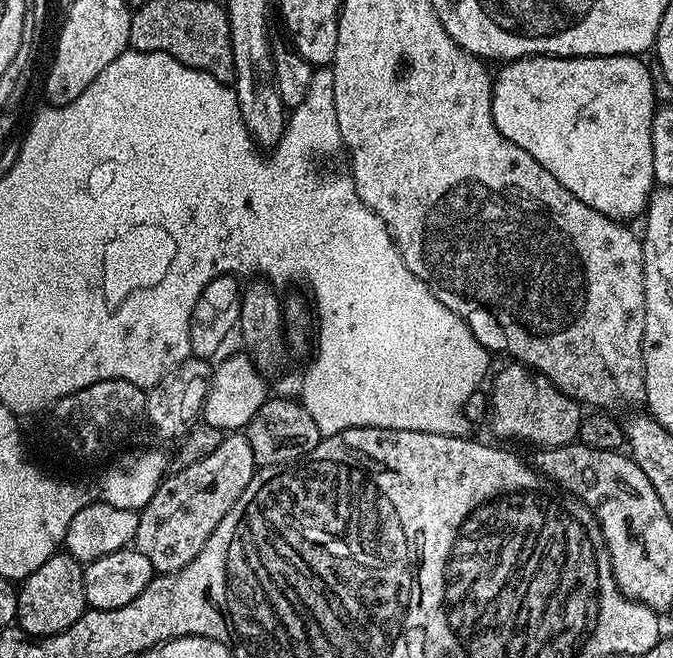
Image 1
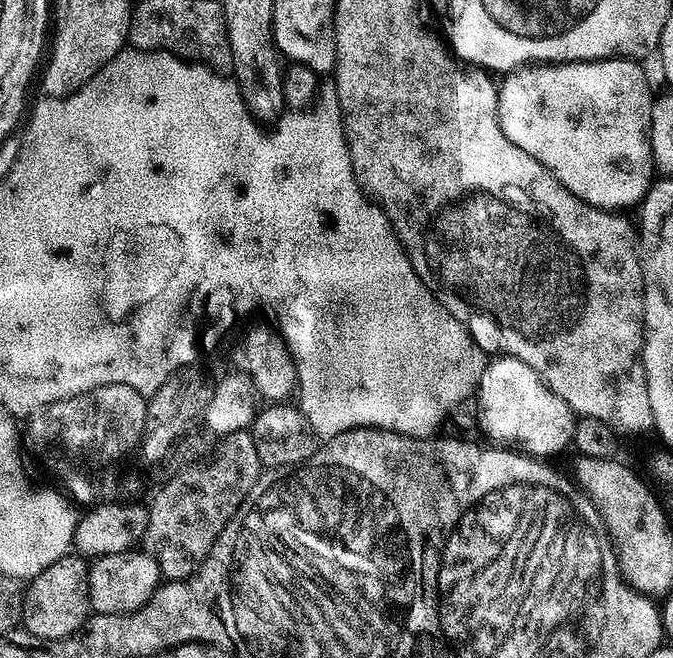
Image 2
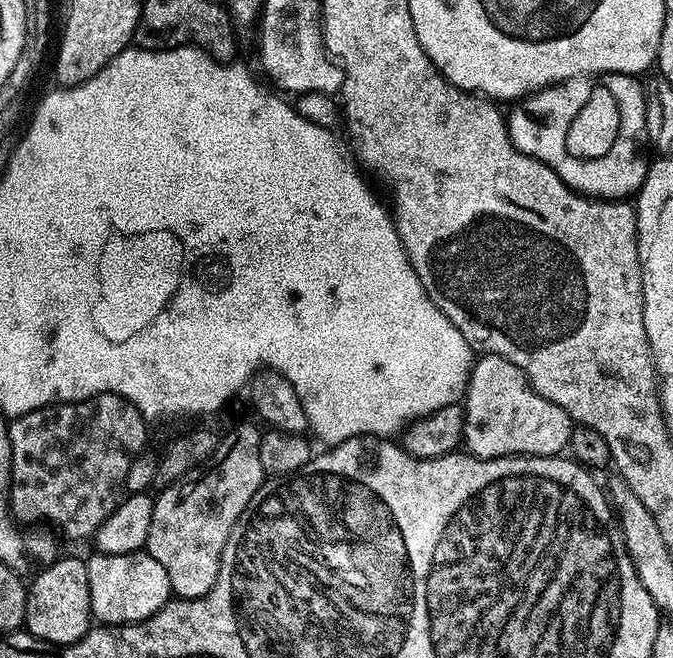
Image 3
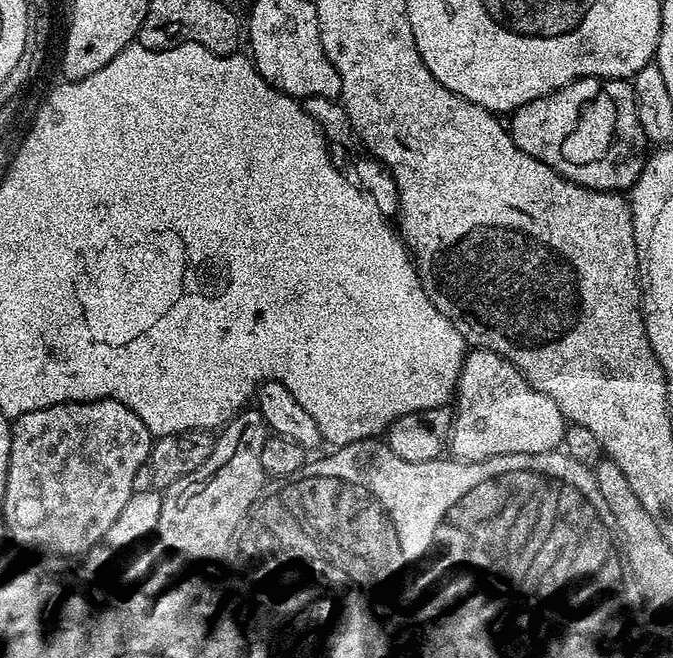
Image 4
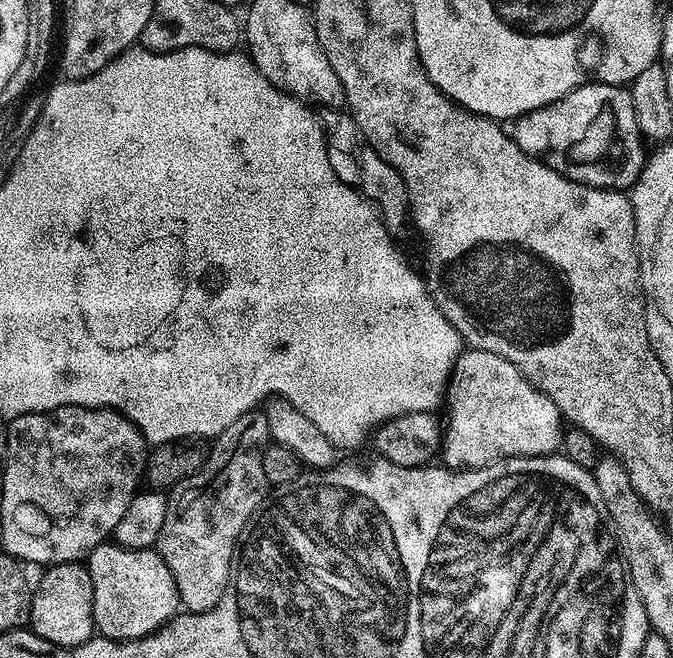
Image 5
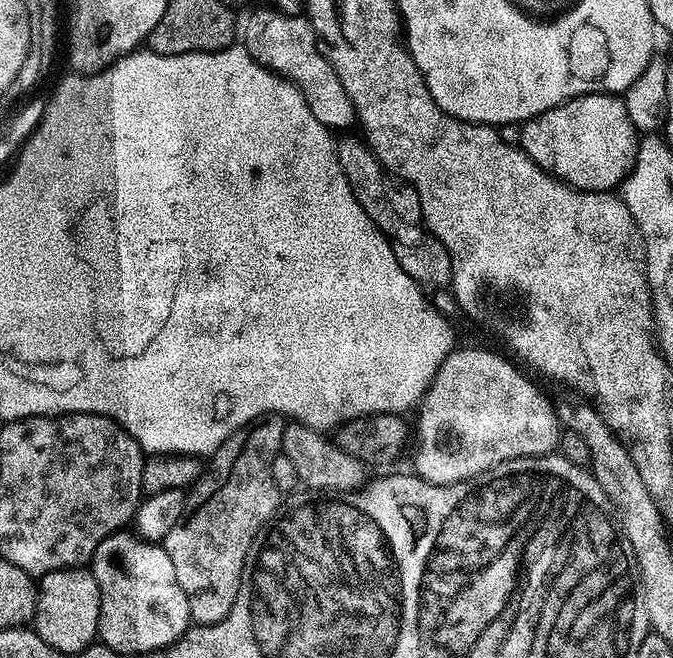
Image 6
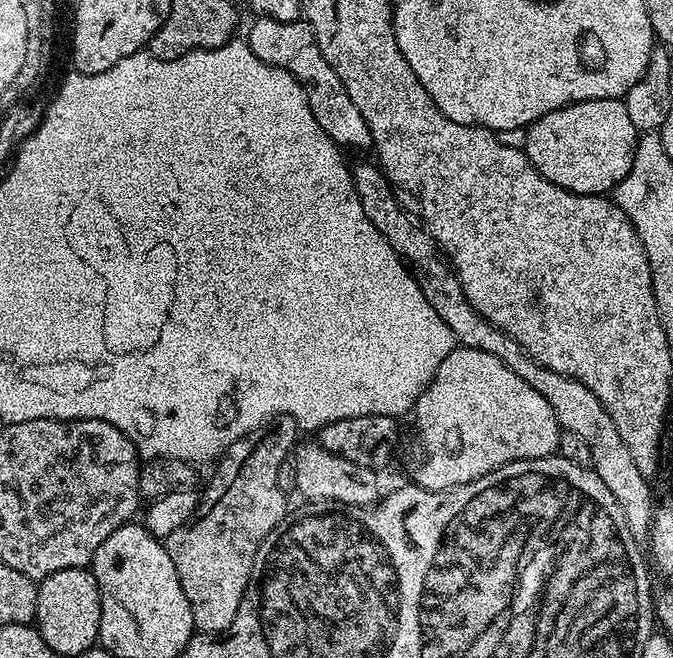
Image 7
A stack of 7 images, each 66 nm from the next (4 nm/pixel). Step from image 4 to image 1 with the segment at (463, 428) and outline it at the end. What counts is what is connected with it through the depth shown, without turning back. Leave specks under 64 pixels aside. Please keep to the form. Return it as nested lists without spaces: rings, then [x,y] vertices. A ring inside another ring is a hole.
[[[524,366],[512,367],[516,368],[502,369],[492,384],[490,422],[492,420],[493,430],[500,436],[517,436],[540,444],[536,446],[541,449],[573,443],[580,434],[581,405],[553,386],[548,377],[533,374]]]

